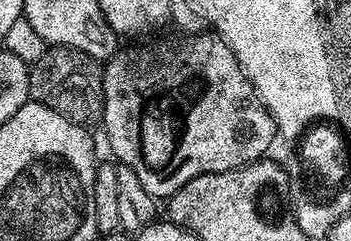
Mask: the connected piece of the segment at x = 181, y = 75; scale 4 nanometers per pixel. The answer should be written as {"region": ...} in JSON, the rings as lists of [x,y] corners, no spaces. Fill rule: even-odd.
{"region":[[[213,32],[200,34],[179,33],[174,37],[178,38],[162,38],[159,42],[142,40],[139,41],[142,42],[139,46],[123,45],[118,53],[112,55],[110,61],[105,63],[102,72],[106,103],[104,104],[100,126],[101,129],[106,129],[106,142],[110,145],[111,152],[115,154],[113,157],[121,165],[132,168],[132,172],[136,172],[136,176],[140,176],[140,184],[144,184],[144,189],[153,198],[159,200],[169,199],[171,194],[175,194],[177,190],[184,188],[184,184],[188,184],[188,180],[196,180],[196,176],[201,174],[228,172],[229,170],[246,166],[249,162],[257,162],[259,158],[271,153],[270,145],[273,144],[274,138],[276,139],[272,116],[266,110],[265,104],[258,98],[258,93],[254,91],[254,85],[248,80],[248,76],[244,76],[244,72],[236,60],[232,48],[228,44],[224,44],[224,40]]]}

